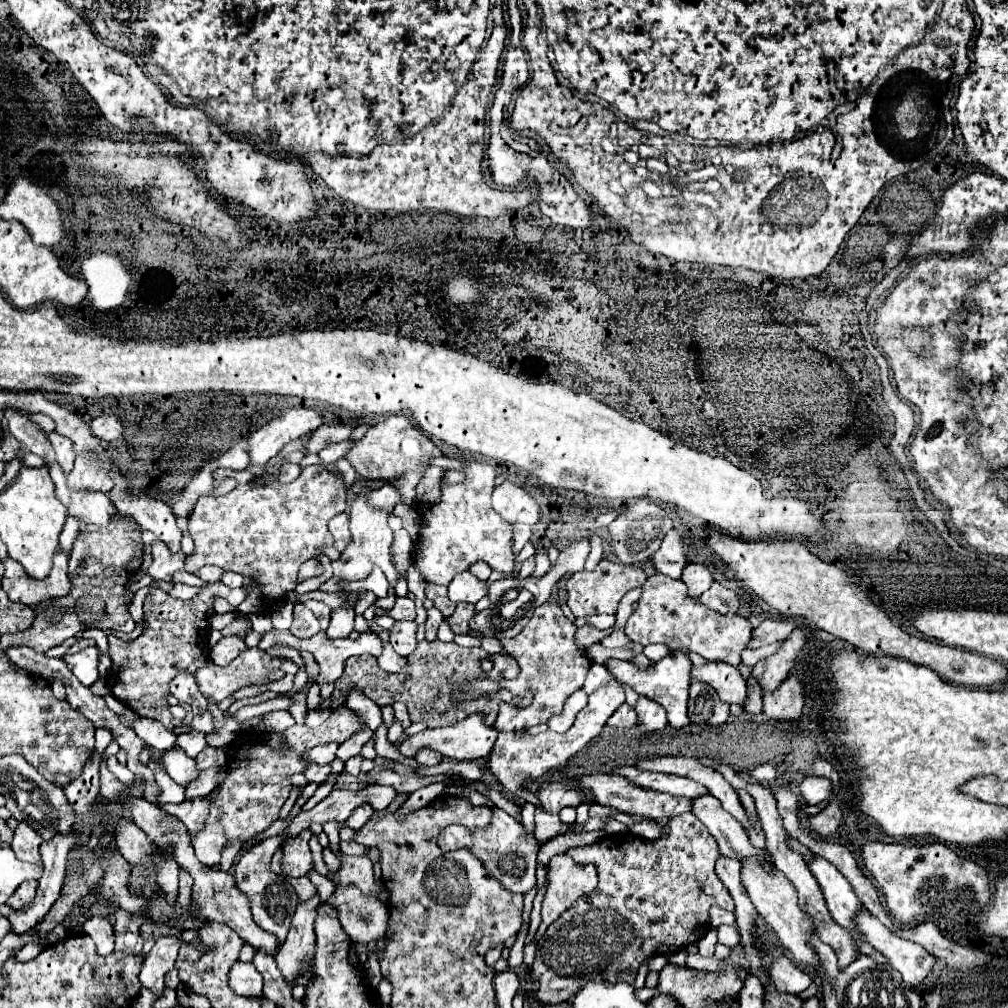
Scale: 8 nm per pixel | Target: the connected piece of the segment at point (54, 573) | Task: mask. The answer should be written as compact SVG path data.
M57 552L53 558L53 568L47 578L35 580L25 574L25 568L7 558L5 564L5 576L3 576L3 590L7 592L9 600L35 606L45 600L53 600L59 596L67 596L71 592L71 582L67 576L67 554Z

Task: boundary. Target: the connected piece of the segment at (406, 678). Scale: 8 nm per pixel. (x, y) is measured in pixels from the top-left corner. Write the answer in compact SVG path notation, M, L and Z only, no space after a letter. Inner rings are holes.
M419 642L417 648L409 654L407 664L401 672L391 674L379 668L375 656L351 656L345 662L345 670L341 678L335 682L335 690L331 694L331 710L341 706L345 702L345 694L349 688L357 686L365 696L369 696L377 706L385 706L391 702L403 702L409 708L409 718L411 722L423 722L429 728L437 726L453 726L459 720L467 718L471 712L477 710L477 704L483 702L479 698L477 702L465 702L465 706L457 706L457 702L451 700L451 690L455 684L469 682L475 678L489 678L493 682L499 680L513 680L517 676L517 660L509 654L487 654L481 646L477 648L463 648L455 642ZM491 660L493 670L487 674L481 670L481 662Z

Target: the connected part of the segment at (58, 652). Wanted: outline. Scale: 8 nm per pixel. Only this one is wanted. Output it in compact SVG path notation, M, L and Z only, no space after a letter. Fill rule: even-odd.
M69 638L63 644L49 649L45 654L50 658L62 658L66 654L64 652L66 652L73 644L75 644L77 640L79 640L79 638Z

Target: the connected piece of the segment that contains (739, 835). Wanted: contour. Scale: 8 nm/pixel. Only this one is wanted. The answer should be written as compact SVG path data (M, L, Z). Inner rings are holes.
M703 794L701 798L693 798L691 812L705 824L709 834L717 840L719 852L723 856L729 856L735 860L759 856L761 860L765 860L765 852L751 846L743 826L729 812L721 808L721 802L715 796Z

